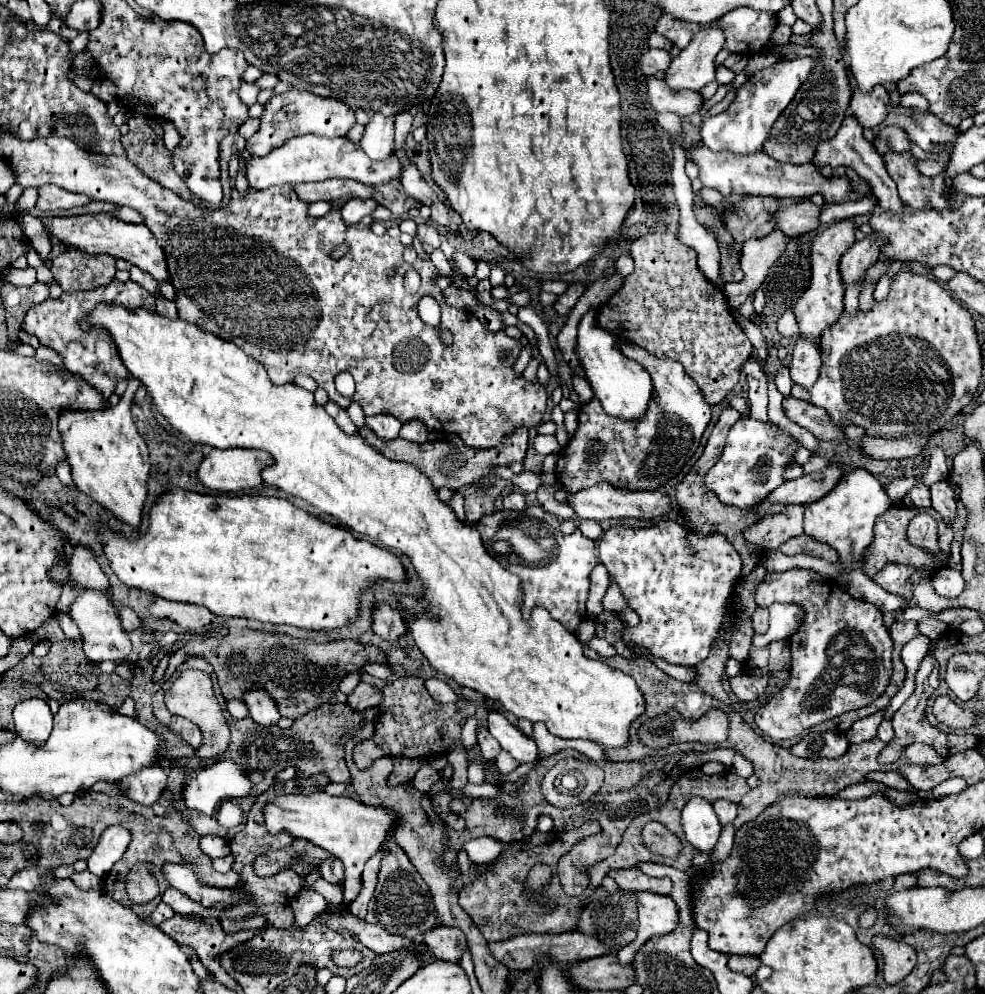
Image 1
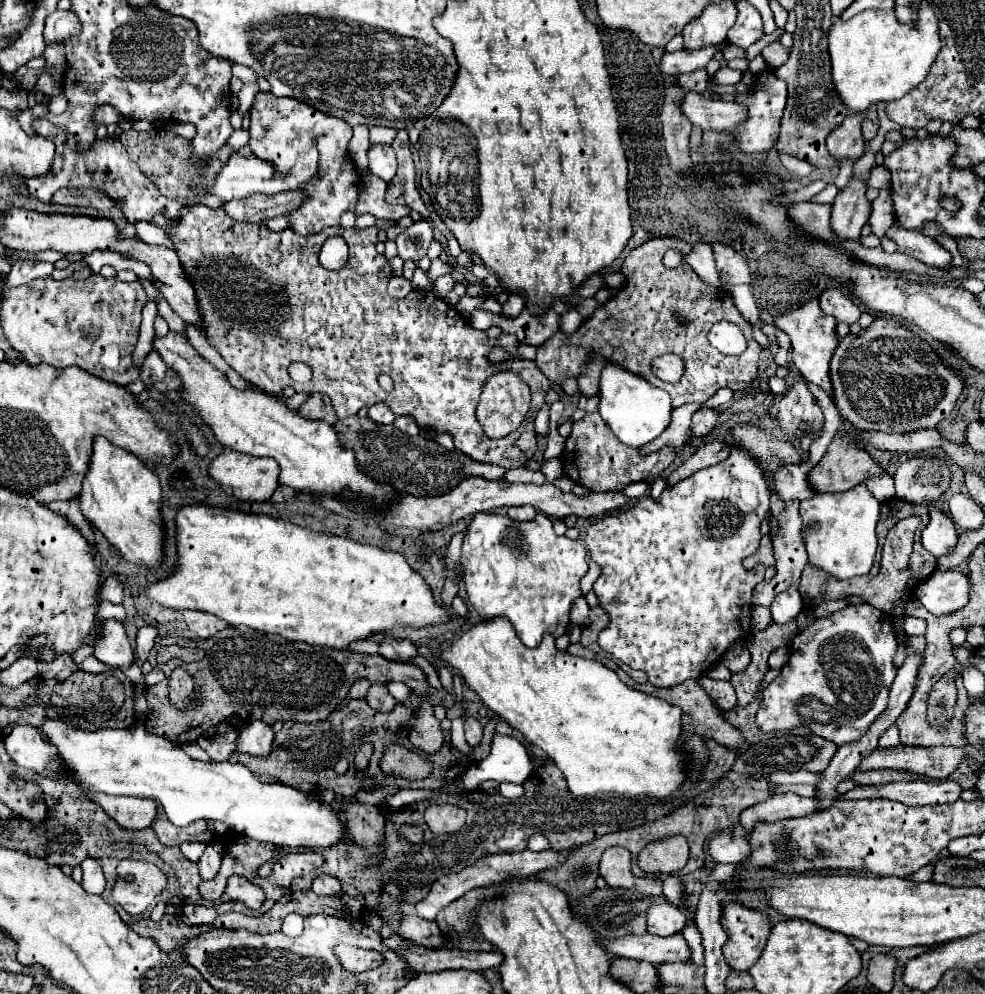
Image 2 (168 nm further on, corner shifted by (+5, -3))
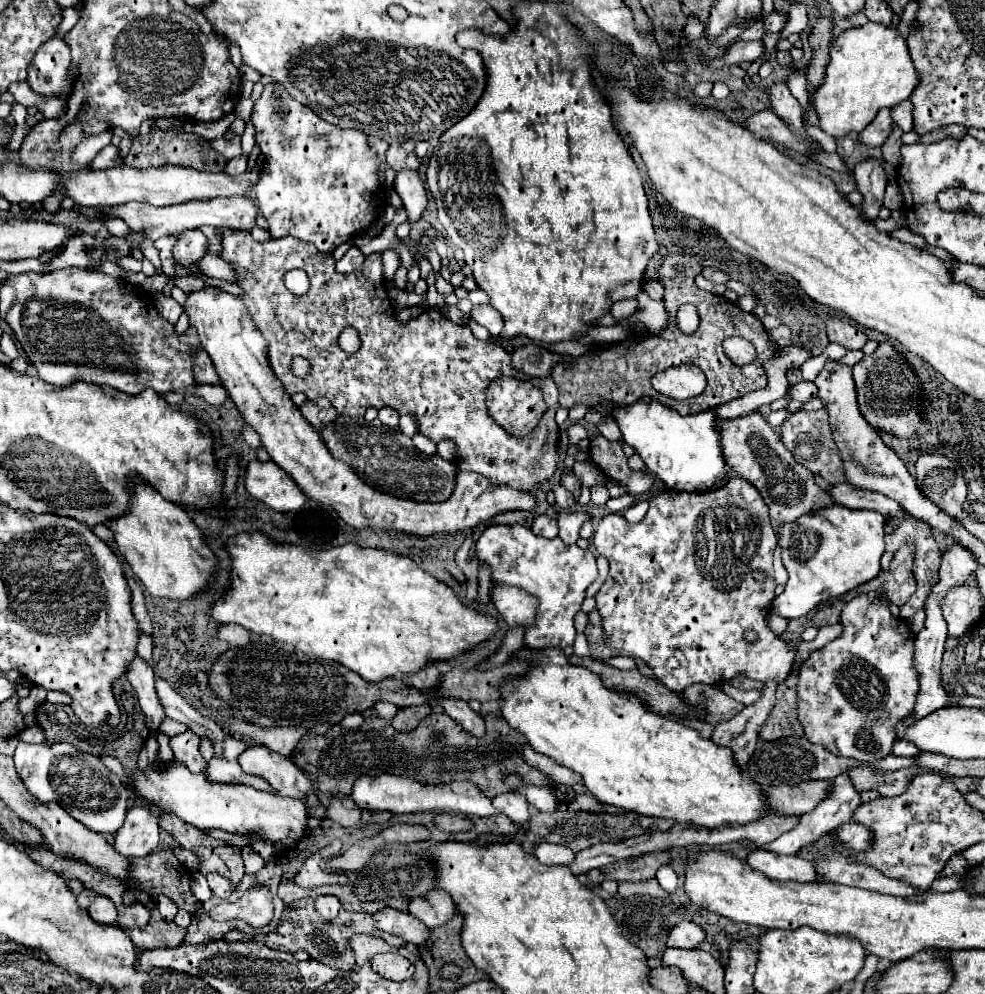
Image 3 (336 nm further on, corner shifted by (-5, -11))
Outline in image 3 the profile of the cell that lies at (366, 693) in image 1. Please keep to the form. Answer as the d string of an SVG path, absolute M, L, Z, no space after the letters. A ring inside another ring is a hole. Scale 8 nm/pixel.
M423 704L423 706L411 706L411 708L401 708L397 712L397 716L391 720L393 728L399 730L399 732L409 732L409 730L415 730L417 724L429 716L433 712L433 706L431 704Z

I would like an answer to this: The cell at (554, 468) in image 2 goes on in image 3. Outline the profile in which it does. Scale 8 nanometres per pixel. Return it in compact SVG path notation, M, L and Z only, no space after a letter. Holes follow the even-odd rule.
M555 486L555 490L553 490L553 494L555 494L555 502L557 502L557 506L561 506L563 510L569 510L569 508L573 508L577 502L575 502L575 498L571 496L571 492L565 488L565 486Z

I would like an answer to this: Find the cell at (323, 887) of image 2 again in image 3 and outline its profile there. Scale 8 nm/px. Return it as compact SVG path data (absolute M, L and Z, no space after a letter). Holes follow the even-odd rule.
M319 896L315 900L315 910L327 918L327 920L333 920L337 916L337 912L341 910L341 902L335 900L335 896Z

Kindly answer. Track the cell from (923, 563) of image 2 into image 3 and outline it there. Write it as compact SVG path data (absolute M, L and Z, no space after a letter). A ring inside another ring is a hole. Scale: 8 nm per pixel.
M889 518L887 524L885 524L885 544L887 546L885 546L885 554L881 558L881 568L887 568L889 562L893 560L893 556L895 556L897 548L901 548L907 542L911 542L915 546L915 552L913 552L915 554L913 576L917 580L917 592L907 600L907 604L901 606L901 614L899 616L903 620L911 618L917 610L923 608L927 592L931 590L931 586L935 584L935 580L939 580L939 564L941 564L941 552L939 552L939 546L937 546L937 542L933 538L933 530L929 528L929 524L925 524L923 520L917 520L917 518L913 518L913 520L907 520L907 518Z

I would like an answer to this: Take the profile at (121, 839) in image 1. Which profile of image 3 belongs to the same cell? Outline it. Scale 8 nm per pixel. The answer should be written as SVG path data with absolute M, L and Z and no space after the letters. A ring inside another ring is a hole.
M97 896L95 902L87 908L87 912L89 912L89 916L91 916L95 922L99 922L99 924L115 924L115 922L117 922L117 908L115 908L115 904L113 904L109 898L105 898L105 896Z

